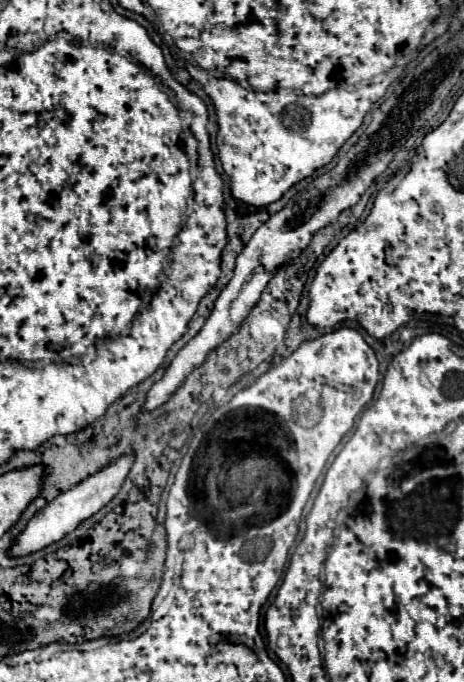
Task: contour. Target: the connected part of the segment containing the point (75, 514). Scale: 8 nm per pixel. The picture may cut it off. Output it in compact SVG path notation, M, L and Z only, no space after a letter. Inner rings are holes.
M125 453L121 457L117 457L115 461L107 463L107 467L103 467L101 471L89 475L87 479L83 479L81 483L77 483L75 487L71 487L69 491L61 493L57 499L53 499L47 507L43 507L25 527L25 531L15 539L13 547L9 549L11 557L21 557L33 551L39 551L59 539L63 539L69 531L73 531L81 521L85 521L87 517L91 517L93 513L97 513L103 505L107 505L121 489L127 473L131 471L135 463L135 453Z

